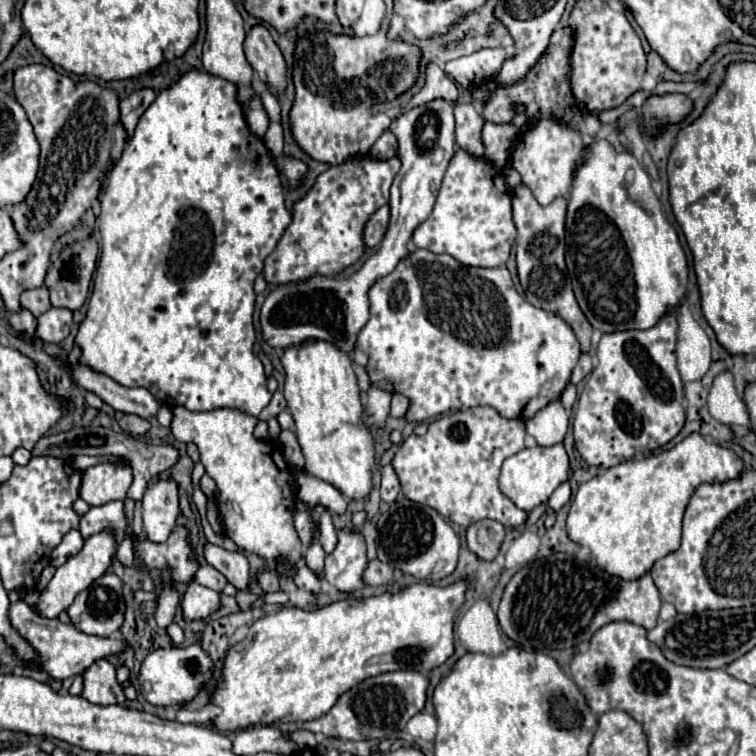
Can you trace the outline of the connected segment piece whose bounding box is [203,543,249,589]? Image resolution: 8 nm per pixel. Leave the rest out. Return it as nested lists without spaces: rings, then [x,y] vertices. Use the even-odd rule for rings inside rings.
[[[205,543],[203,555],[209,565],[213,565],[219,573],[223,573],[227,577],[227,581],[231,585],[235,585],[237,589],[247,587],[247,583],[249,583],[247,559],[243,553],[231,553],[231,551],[225,551],[223,547],[217,547],[213,543]]]

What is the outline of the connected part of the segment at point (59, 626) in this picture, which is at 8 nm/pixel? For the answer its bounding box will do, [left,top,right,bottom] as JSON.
[9,601,127,679]

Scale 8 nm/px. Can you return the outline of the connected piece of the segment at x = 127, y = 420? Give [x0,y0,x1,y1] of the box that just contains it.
[119,415,149,437]

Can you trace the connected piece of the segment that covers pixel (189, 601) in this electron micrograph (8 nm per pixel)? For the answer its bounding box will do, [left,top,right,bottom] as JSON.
[181,581,219,619]

